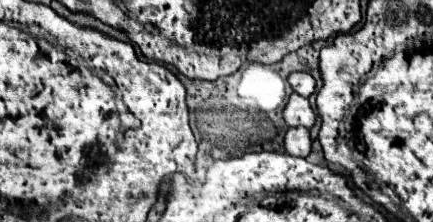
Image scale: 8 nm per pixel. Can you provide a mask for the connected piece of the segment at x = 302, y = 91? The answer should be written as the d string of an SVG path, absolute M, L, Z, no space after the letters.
M292 73L290 77L288 77L288 81L290 81L290 85L292 85L292 89L298 93L298 95L302 95L302 97L310 97L312 93L314 93L314 89L316 89L316 81L314 81L314 77L312 75L308 75L308 73Z

